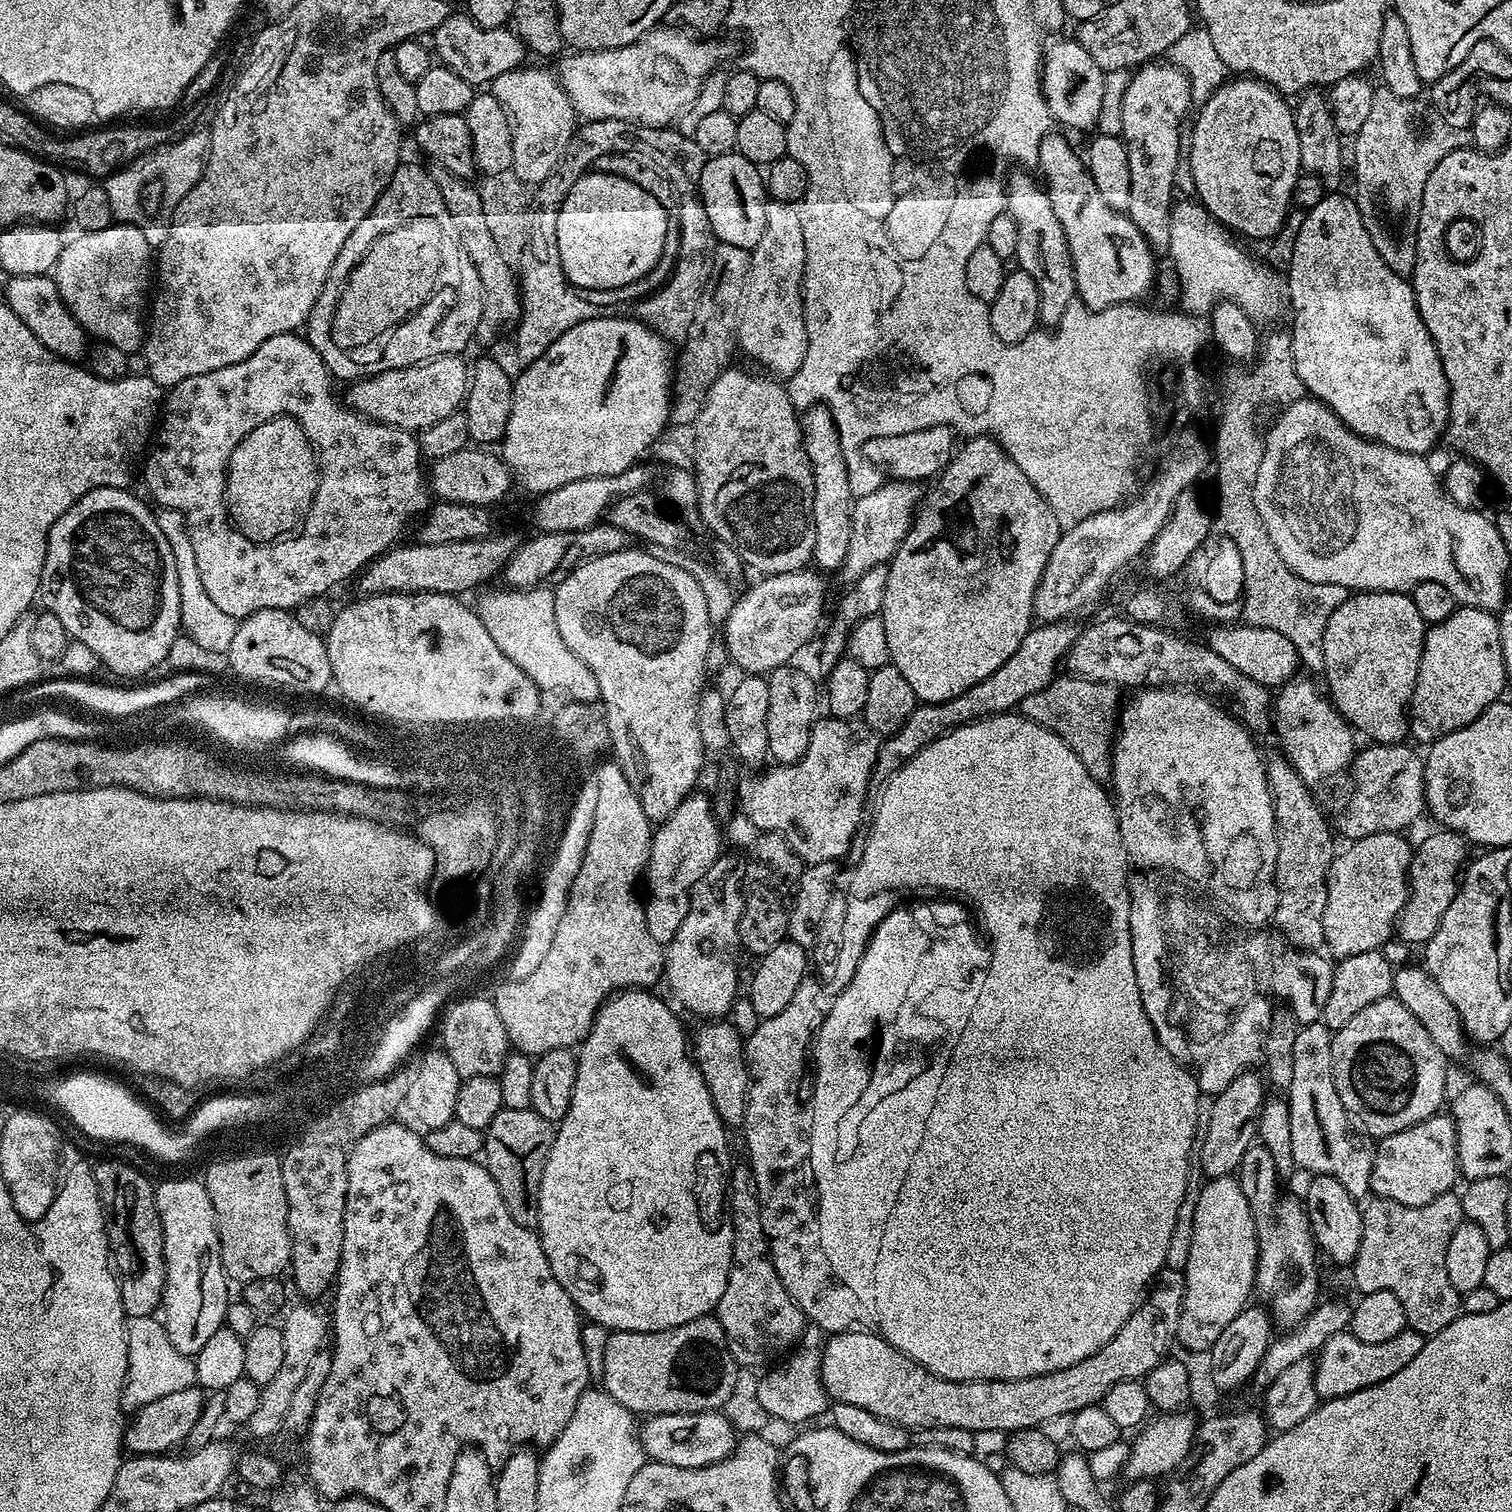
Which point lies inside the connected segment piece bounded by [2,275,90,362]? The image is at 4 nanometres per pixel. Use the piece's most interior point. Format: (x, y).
(35, 299)

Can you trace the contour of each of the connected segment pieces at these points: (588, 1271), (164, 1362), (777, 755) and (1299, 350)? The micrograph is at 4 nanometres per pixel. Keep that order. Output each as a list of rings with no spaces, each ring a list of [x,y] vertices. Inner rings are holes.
[[[625,990],[616,993],[601,1008],[595,1023],[588,1031],[588,1037],[579,1045],[576,1062],[576,1081],[574,1094],[570,1098],[570,1106],[566,1110],[563,1120],[556,1128],[554,1146],[550,1150],[550,1158],[546,1158],[546,1170],[542,1170],[542,1186],[538,1190],[538,1214],[540,1222],[538,1235],[540,1245],[550,1262],[550,1270],[554,1270],[554,1278],[562,1282],[566,1294],[576,1303],[577,1309],[591,1323],[603,1324],[609,1330],[618,1332],[657,1332],[670,1330],[674,1326],[682,1326],[686,1322],[694,1322],[694,1318],[709,1315],[715,1309],[716,1303],[722,1298],[722,1290],[726,1290],[726,1282],[730,1278],[732,1269],[732,1242],[729,1236],[727,1221],[730,1217],[728,1194],[730,1191],[730,1173],[734,1161],[728,1157],[728,1140],[724,1137],[726,1126],[718,1118],[714,1110],[714,1102],[710,1102],[710,1090],[702,1078],[700,1068],[694,1062],[690,1051],[690,1036],[684,1033],[678,1017],[672,1013],[673,1005],[659,1000],[652,990]],[[674,1232],[698,1232],[692,1234],[694,1238],[694,1266],[688,1260],[674,1262],[674,1254],[666,1254],[670,1250],[670,1240],[674,1240]]]
[[[155,1315],[129,1316],[124,1333],[128,1347],[128,1369],[120,1403],[125,1413],[135,1413],[136,1409],[155,1402],[165,1394],[175,1394],[196,1384],[195,1359],[175,1349],[174,1342],[170,1342],[170,1334],[166,1334],[164,1329],[163,1319]]]
[[[792,667],[776,668],[766,676],[770,686],[770,711],[766,713],[766,742],[769,757],[777,765],[796,764],[804,757],[812,741],[812,725],[818,719],[816,684],[802,669]]]
[[[1340,190],[1329,191],[1318,202],[1318,206],[1307,209],[1303,213],[1304,221],[1296,232],[1296,241],[1292,244],[1292,257],[1286,267],[1286,279],[1288,289],[1292,292],[1290,305],[1290,317],[1292,326],[1292,348],[1294,366],[1298,378],[1304,384],[1304,391],[1309,397],[1321,400],[1336,417],[1342,421],[1354,434],[1358,434],[1363,440],[1374,440],[1378,444],[1385,444],[1399,452],[1409,452],[1415,456],[1424,456],[1439,442],[1440,436],[1445,435],[1448,427],[1448,383],[1446,374],[1442,370],[1442,362],[1438,358],[1438,350],[1434,346],[1434,338],[1430,338],[1430,330],[1426,330],[1426,322],[1422,322],[1422,314],[1418,310],[1416,295],[1411,283],[1400,277],[1382,260],[1382,256],[1376,249],[1376,241],[1373,234],[1368,233],[1364,225],[1364,216],[1360,208],[1348,196],[1343,196]]]

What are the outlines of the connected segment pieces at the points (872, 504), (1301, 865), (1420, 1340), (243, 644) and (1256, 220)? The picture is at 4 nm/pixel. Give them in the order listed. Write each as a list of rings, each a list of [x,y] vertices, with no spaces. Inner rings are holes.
[[[892,480],[891,482],[883,483],[883,485],[878,490],[876,490],[876,492],[859,497],[859,499],[857,499],[855,503],[853,503],[852,525],[850,526],[850,550],[846,550],[846,558],[844,559],[843,564],[841,564],[838,569],[839,575],[842,574],[845,576],[845,581],[851,582],[853,580],[856,580],[862,574],[866,574],[866,570],[870,570],[871,568],[873,568],[874,566],[878,566],[879,564],[888,564],[889,561],[891,561],[892,555],[896,553],[896,551],[898,550],[898,546],[906,538],[906,534],[908,533],[909,528],[912,527],[913,519],[918,511],[918,505],[921,503],[922,500],[922,492],[920,496],[920,488],[921,485],[919,483],[913,482],[911,480]]]
[[[1269,755],[1264,765],[1274,806],[1278,842],[1278,906],[1274,924],[1280,927],[1276,927],[1279,935],[1293,949],[1300,952],[1315,952],[1325,947],[1322,914],[1326,914],[1328,871],[1334,855],[1334,832],[1330,827],[1329,817],[1328,820],[1324,817],[1323,810],[1316,805],[1316,800],[1312,797],[1315,796],[1313,789],[1309,788],[1306,782],[1302,782],[1302,778],[1292,768],[1289,760],[1284,759],[1283,755],[1275,755]]]
[[[1410,1327],[1394,1334],[1390,1342],[1358,1342],[1358,1338],[1354,1338],[1351,1331],[1334,1334],[1334,1338],[1330,1338],[1330,1342],[1320,1348],[1314,1360],[1317,1397],[1321,1401],[1342,1398],[1346,1394],[1366,1390],[1366,1386],[1386,1382],[1386,1378],[1394,1378],[1394,1374],[1398,1374],[1402,1366],[1410,1366],[1410,1361],[1422,1351],[1425,1339],[1421,1332]]]
[[[279,608],[258,610],[239,621],[226,660],[242,679],[253,680],[256,684],[271,684],[273,689],[283,684],[292,685],[293,688],[320,688],[328,679],[330,666],[319,640],[292,623],[288,616],[280,615]]]
[[[1232,78],[1225,82],[1211,99],[1206,100],[1199,107],[1200,113],[1196,116],[1196,125],[1192,128],[1192,145],[1186,148],[1186,172],[1192,175],[1192,184],[1196,187],[1195,199],[1203,204],[1205,210],[1223,224],[1229,232],[1237,237],[1249,236],[1252,240],[1268,240],[1280,232],[1284,219],[1288,216],[1288,204],[1293,203],[1296,183],[1300,180],[1302,169],[1300,167],[1300,151],[1298,150],[1298,130],[1296,129],[1296,118],[1291,103],[1275,88],[1265,84],[1262,80],[1255,78]]]

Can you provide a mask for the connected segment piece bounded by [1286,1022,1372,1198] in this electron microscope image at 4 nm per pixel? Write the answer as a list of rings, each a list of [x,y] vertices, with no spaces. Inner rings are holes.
[[[1322,1022],[1303,1025],[1294,1038],[1294,1074],[1290,1081],[1290,1090],[1286,1093],[1289,1108],[1290,1139],[1293,1158],[1297,1169],[1308,1171],[1308,1174],[1338,1178],[1346,1190],[1357,1198],[1364,1198],[1372,1192],[1372,1152],[1364,1149],[1352,1137],[1348,1129],[1350,1117],[1342,1106],[1342,1098],[1338,1098],[1338,1086],[1334,1086],[1334,1066],[1332,1065],[1333,1029],[1327,1028]]]

